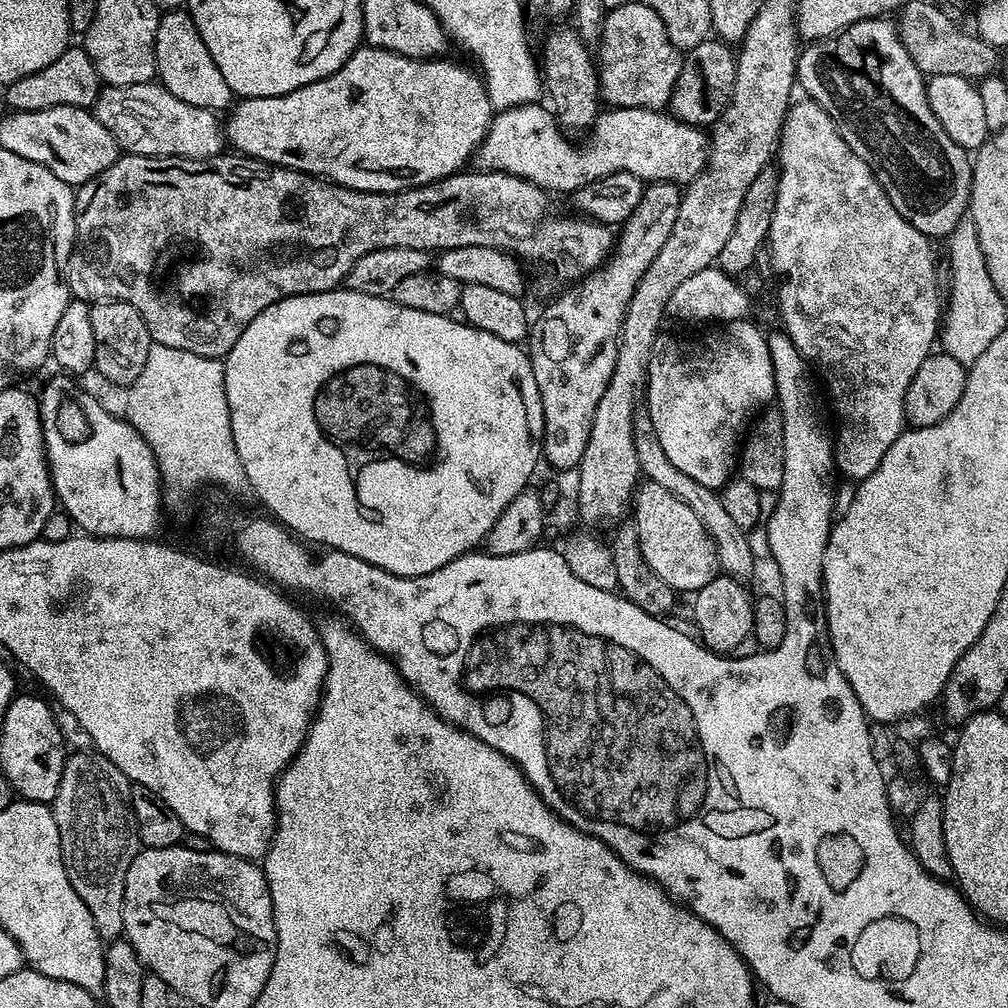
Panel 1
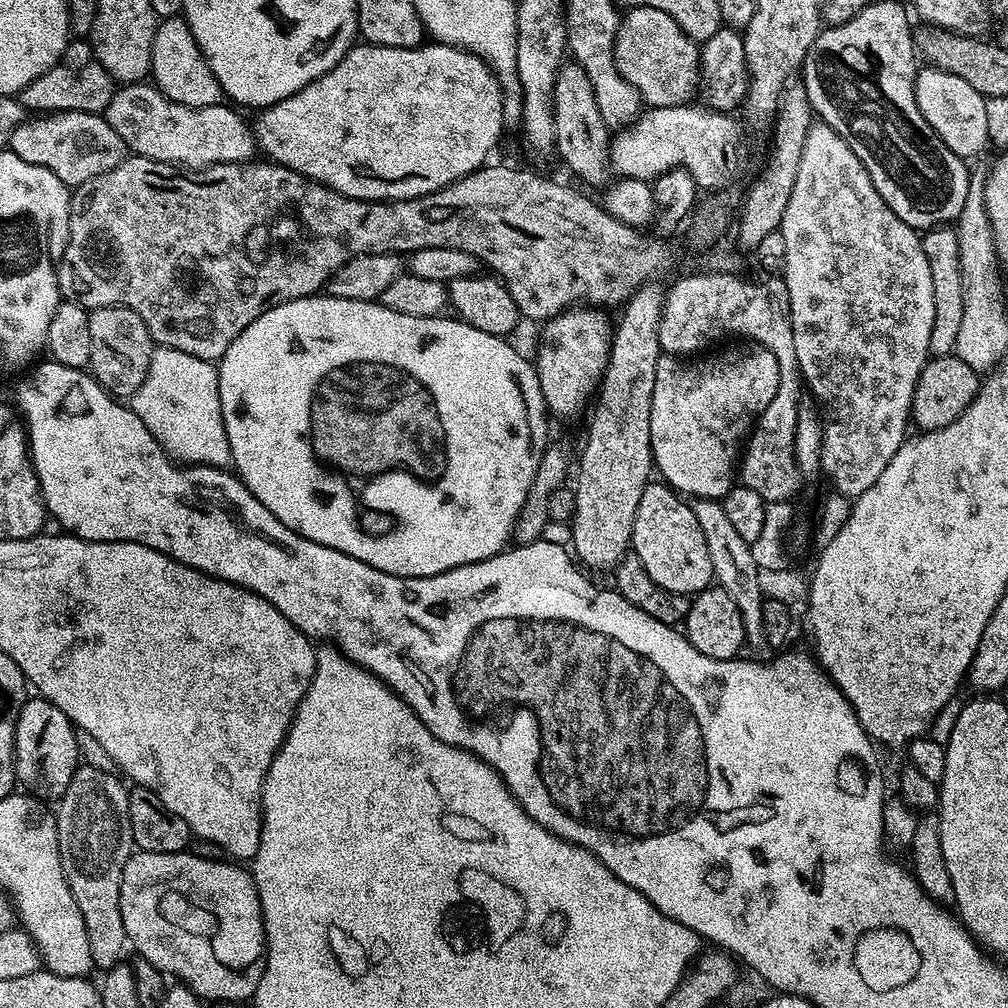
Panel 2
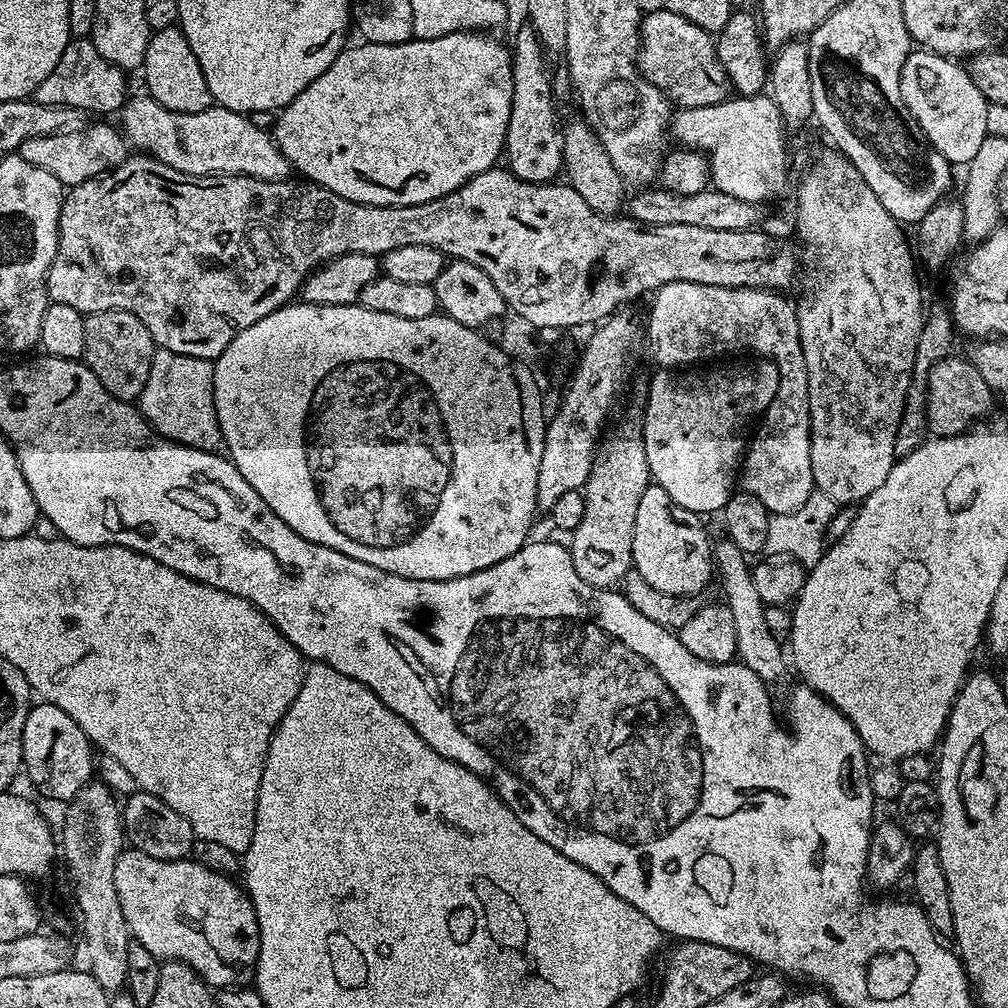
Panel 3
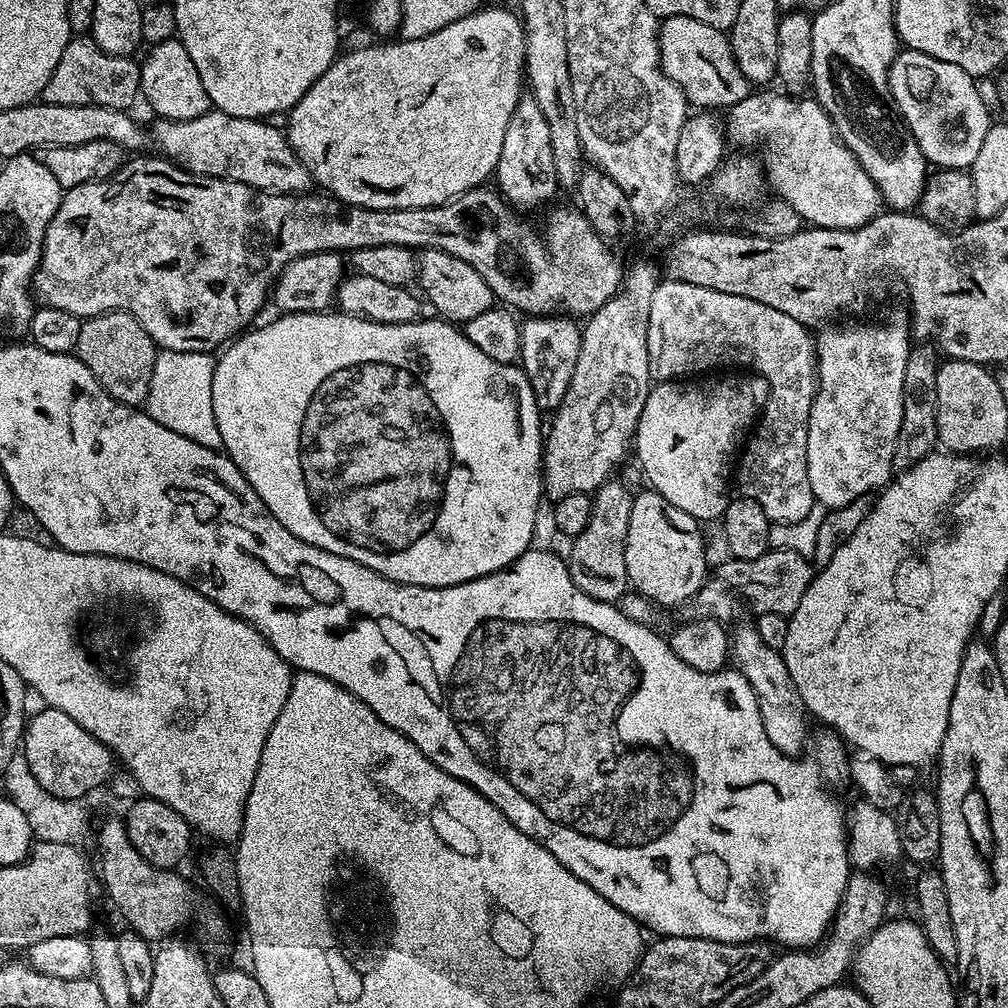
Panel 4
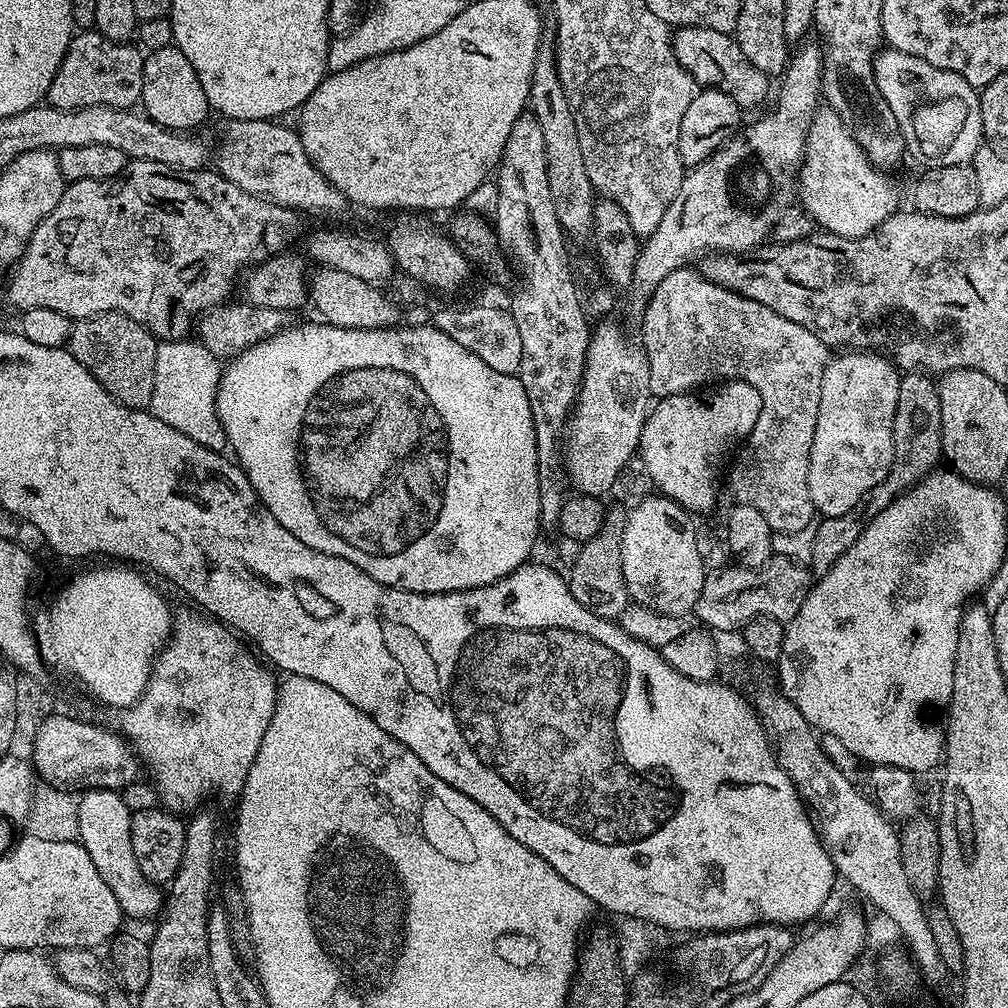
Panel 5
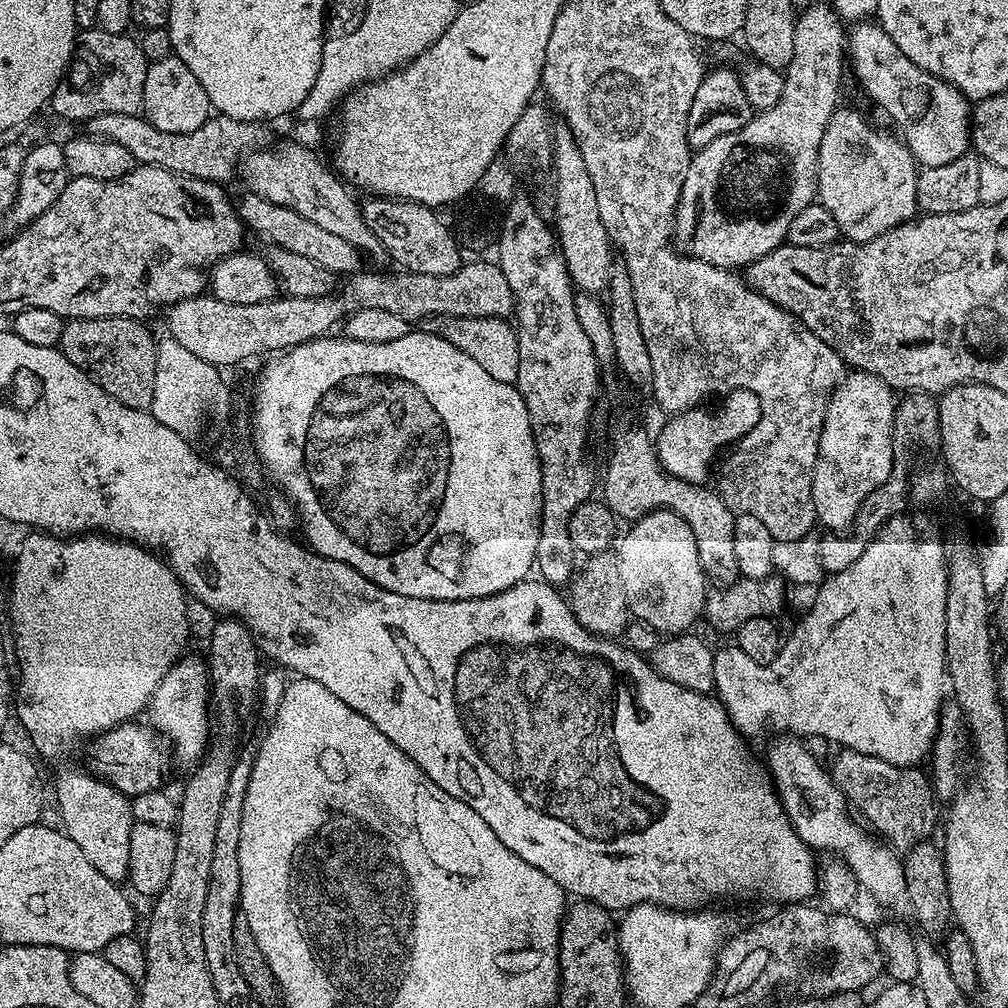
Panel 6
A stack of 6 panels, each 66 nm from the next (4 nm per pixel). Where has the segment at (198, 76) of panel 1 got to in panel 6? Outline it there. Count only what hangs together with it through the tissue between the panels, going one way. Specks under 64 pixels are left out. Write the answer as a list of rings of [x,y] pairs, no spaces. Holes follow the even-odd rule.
[[[173,54],[149,63],[142,115],[145,120],[158,126],[158,130],[166,130],[170,134],[190,134],[190,130],[198,130],[198,126],[205,124],[213,112],[210,98],[206,98],[206,90],[202,90],[198,78],[190,74],[186,62]]]

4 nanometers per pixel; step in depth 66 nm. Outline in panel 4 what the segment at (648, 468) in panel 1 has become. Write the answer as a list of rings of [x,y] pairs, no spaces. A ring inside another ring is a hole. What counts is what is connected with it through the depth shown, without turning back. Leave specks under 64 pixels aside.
[[[737,623],[736,630],[730,636],[730,652],[735,667],[750,682],[754,694],[758,698],[758,710],[762,714],[762,726],[766,726],[766,736],[782,754],[796,758],[801,755],[804,743],[808,740],[809,713],[804,707],[802,698],[790,678],[790,670],[786,670],[783,653],[771,648],[762,638],[755,623]]]

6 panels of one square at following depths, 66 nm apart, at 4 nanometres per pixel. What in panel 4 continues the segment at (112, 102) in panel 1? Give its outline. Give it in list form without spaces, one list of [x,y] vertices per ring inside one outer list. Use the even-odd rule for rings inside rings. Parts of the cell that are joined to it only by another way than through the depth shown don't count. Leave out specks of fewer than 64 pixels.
[[[210,110],[189,120],[157,119],[150,136],[173,164],[196,176],[242,182],[247,188],[262,192],[304,194],[313,187],[312,175],[302,166],[290,146],[287,135],[263,119],[234,118],[225,112]]]

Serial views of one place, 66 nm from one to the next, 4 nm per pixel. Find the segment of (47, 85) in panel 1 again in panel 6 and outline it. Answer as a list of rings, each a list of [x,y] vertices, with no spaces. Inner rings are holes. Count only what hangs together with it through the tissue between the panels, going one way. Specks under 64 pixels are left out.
[[[98,26],[83,29],[76,37],[72,61],[54,90],[50,108],[64,120],[81,122],[92,120],[98,114],[141,115],[150,61],[142,54],[139,39],[130,37],[122,32],[110,34]]]

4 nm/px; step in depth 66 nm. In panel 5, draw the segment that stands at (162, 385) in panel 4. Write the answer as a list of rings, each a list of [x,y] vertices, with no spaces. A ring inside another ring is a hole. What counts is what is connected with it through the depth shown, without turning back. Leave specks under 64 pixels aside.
[[[195,339],[157,343],[154,394],[150,405],[152,415],[166,422],[166,426],[174,426],[174,430],[186,434],[186,438],[194,438],[194,442],[223,453],[228,448],[228,439],[216,413],[216,395],[220,389],[221,375],[221,357],[210,354]]]

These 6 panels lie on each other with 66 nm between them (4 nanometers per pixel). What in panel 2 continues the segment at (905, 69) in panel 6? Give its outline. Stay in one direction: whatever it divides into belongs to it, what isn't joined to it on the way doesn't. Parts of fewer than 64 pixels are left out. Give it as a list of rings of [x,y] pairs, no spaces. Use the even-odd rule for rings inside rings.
[[[924,66],[916,73],[914,94],[918,110],[922,110],[922,118],[930,122],[934,134],[954,150],[954,154],[971,158],[976,156],[984,147],[989,147],[986,128],[986,97],[978,94],[970,82],[958,78],[958,74],[950,74],[941,68]]]

